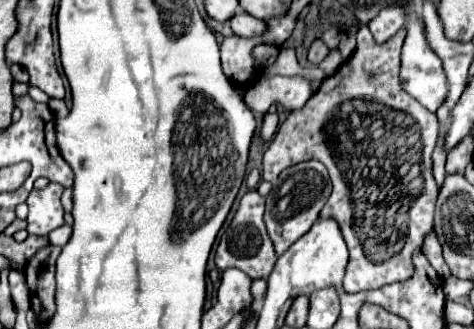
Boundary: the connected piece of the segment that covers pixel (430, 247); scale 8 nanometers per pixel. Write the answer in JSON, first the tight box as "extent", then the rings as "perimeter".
{"extent":[422,231,450,279],"perimeter":[[[430,231],[430,233],[424,237],[422,251],[424,251],[424,255],[428,257],[430,265],[438,271],[438,275],[440,275],[442,279],[448,279],[448,277],[450,277],[450,267],[446,267],[446,261],[444,261],[444,257],[442,257],[442,247],[440,247],[438,237],[436,237],[434,231]]]}

